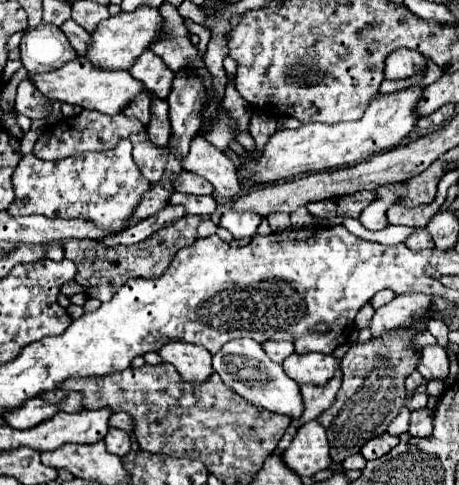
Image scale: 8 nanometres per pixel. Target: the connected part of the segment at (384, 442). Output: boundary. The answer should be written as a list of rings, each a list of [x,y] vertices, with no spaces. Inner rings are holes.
[[[384,433],[384,435],[378,435],[378,437],[374,437],[374,439],[370,439],[364,447],[362,447],[362,455],[364,455],[364,459],[378,459],[378,457],[382,457],[382,455],[386,455],[392,447],[396,447],[398,445],[398,437],[394,437],[394,435],[390,435],[390,433]]]

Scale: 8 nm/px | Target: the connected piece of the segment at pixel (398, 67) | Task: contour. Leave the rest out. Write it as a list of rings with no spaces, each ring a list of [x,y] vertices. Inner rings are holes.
[[[400,47],[386,57],[384,77],[386,79],[406,79],[406,77],[420,73],[424,65],[426,65],[426,59],[418,51]]]

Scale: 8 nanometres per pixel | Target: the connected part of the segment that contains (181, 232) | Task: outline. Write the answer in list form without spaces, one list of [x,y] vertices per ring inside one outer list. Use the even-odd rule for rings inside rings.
[[[186,215],[172,225],[156,231],[148,239],[136,243],[136,245],[118,245],[118,247],[104,247],[102,243],[96,241],[66,241],[64,247],[64,257],[70,257],[78,265],[76,281],[84,287],[88,297],[100,299],[100,301],[110,301],[118,289],[132,277],[144,277],[144,279],[154,279],[164,273],[164,269],[170,265],[174,253],[186,245],[192,245],[196,241],[196,227],[200,223],[198,215]]]

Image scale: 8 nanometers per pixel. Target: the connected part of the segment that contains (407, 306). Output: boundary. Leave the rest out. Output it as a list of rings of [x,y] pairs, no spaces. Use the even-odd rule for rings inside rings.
[[[422,295],[394,297],[388,305],[376,309],[370,321],[372,339],[378,339],[390,331],[404,329],[408,325],[422,321],[428,309],[430,309],[430,297],[422,297]]]

